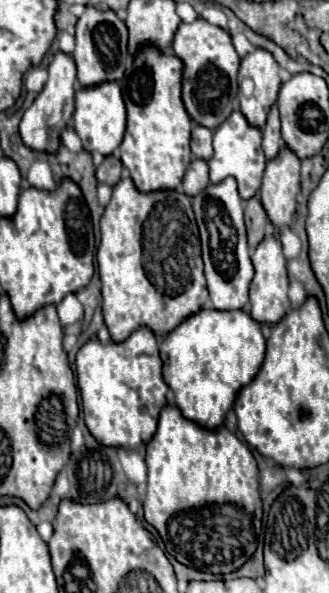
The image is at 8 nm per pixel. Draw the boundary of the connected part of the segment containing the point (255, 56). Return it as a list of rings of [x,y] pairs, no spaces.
[[[253,50],[241,60],[239,102],[249,124],[257,124],[257,128],[265,126],[265,116],[277,102],[279,88],[279,64],[269,52]]]

